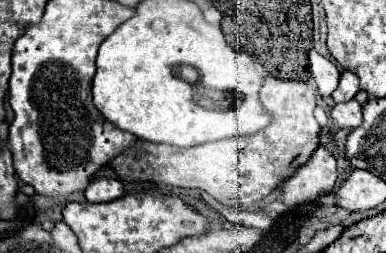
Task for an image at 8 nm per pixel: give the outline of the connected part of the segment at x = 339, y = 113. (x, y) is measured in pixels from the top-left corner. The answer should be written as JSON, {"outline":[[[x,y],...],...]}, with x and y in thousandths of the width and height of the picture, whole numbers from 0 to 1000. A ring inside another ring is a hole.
{"outline":[[[922,395],[870,411],[855,435],[855,458],[860,458],[860,490],[850,506],[855,506],[855,538],[865,538],[876,514],[891,514],[891,506],[912,514],[938,490],[938,419]]]}

